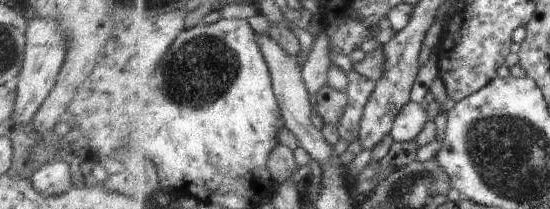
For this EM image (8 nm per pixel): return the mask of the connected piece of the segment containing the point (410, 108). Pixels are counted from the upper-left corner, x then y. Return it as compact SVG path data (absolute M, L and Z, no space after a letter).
M411 101L396 118L392 130L393 138L397 142L411 142L421 134L422 130L425 130L429 120L427 108L425 109L422 104Z

